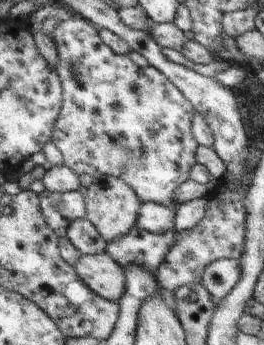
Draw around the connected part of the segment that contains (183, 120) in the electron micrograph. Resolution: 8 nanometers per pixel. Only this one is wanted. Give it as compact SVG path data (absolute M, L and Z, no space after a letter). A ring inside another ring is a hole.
M73 16L67 22L59 22L51 36L61 52L57 72L65 90L65 104L57 120L53 144L63 152L65 164L77 174L89 174L95 180L99 176L115 176L125 180L143 204L157 202L177 210L179 206L175 206L173 194L183 182L191 180L189 170L197 164L195 152L199 148L199 140L193 134L197 108L193 102L159 68L139 68L131 58L117 54L109 44L105 44L99 28L83 16Z

